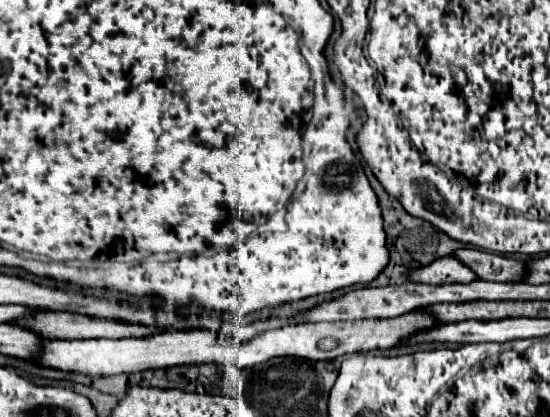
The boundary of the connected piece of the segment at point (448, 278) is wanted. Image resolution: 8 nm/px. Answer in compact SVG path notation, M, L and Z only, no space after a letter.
M449 255L443 259L435 259L435 263L419 267L419 271L407 271L407 279L417 283L443 285L443 283L471 283L477 277L469 267L465 267L461 261Z

